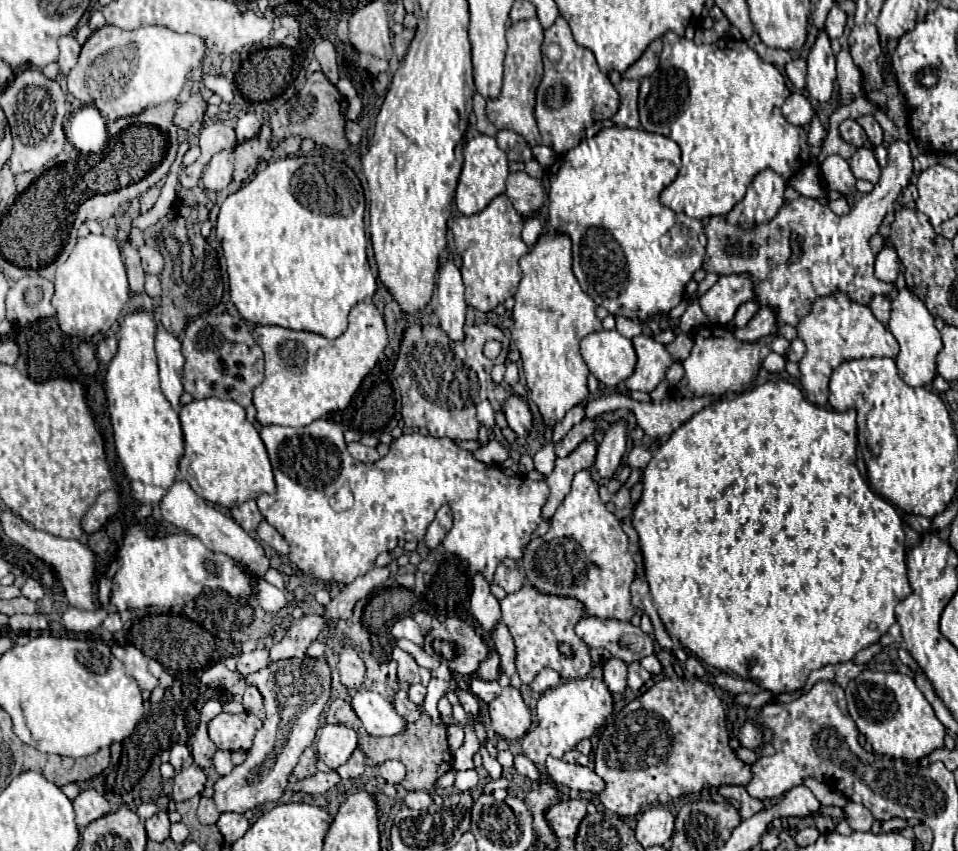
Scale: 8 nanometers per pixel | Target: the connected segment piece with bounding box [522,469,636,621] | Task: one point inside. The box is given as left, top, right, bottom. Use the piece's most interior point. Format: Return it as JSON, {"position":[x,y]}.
{"position":[585,554]}

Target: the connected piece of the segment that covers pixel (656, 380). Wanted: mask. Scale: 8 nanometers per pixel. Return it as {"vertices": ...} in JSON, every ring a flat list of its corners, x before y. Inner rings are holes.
{"vertices":[[638,335,632,339,638,365,634,373,626,379,626,387,632,391,652,391,660,385,660,381,666,377,668,367,672,365,672,355,668,353,666,345,654,341,652,337]]}

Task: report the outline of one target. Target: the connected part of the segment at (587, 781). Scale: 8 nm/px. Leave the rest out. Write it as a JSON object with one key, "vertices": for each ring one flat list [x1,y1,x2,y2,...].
{"vertices":[[548,757,546,759,546,771,548,775,558,783,572,791,590,791,600,793,604,789,604,781,590,769,582,765,570,765,562,759]]}

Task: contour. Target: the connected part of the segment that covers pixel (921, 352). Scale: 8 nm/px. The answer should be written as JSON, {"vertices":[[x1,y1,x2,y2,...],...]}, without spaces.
{"vertices":[[900,289,898,295,892,299,892,313,890,313,888,329,900,343,900,353,894,361,896,361,898,375,902,377,902,381,906,381,910,387,930,385,936,375,936,355,942,349,940,331,934,327,934,317,928,313,924,303,908,289]]}

